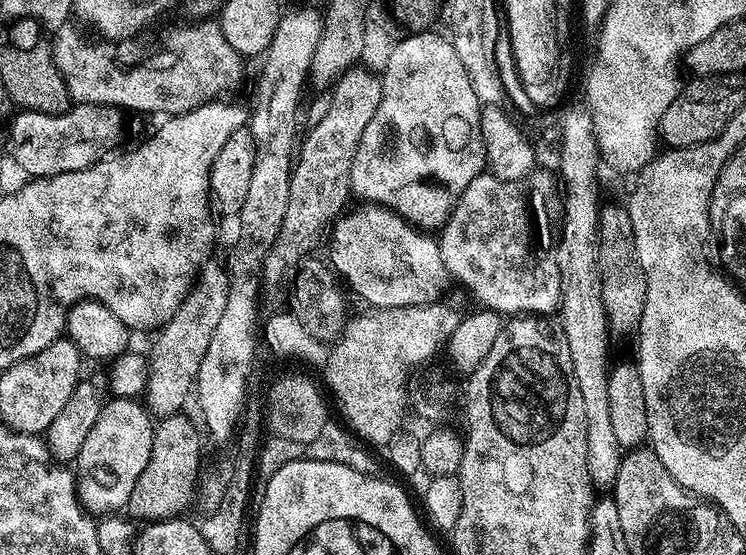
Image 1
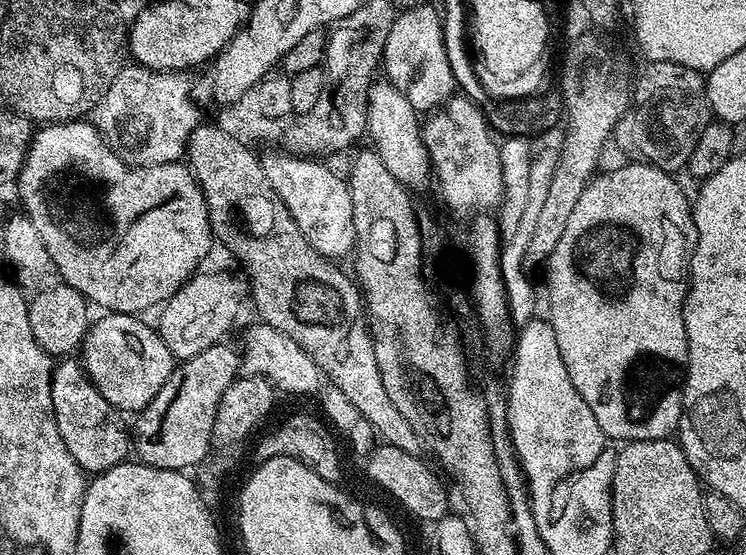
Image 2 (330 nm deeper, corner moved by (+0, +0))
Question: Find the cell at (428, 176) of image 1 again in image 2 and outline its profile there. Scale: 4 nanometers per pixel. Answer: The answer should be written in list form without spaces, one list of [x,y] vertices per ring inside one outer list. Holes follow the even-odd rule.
[[[417,2],[413,8],[404,8],[397,15],[394,26],[390,26],[382,68],[388,71],[385,72],[387,79],[393,84],[405,86],[409,83],[406,95],[410,106],[414,106],[417,113],[428,114],[439,109],[454,92],[450,62],[446,58],[441,13],[437,9],[435,12],[424,2]]]

